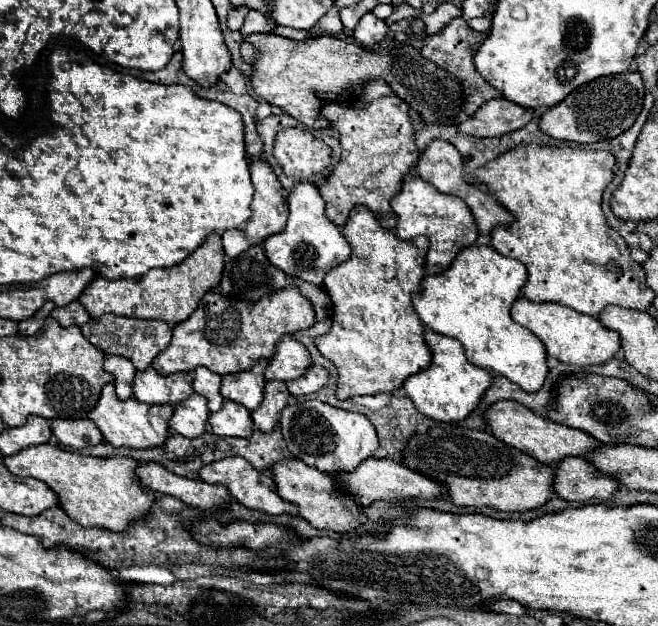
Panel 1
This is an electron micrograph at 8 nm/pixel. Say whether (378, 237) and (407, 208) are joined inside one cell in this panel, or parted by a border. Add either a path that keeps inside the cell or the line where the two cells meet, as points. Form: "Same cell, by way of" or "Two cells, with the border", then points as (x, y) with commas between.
Two cells, with the border (395, 231), (396, 236), (405, 241), (414, 240), (414, 238), (417, 237), (429, 238), (429, 250), (428, 255), (426, 256), (425, 265), (426, 274)

